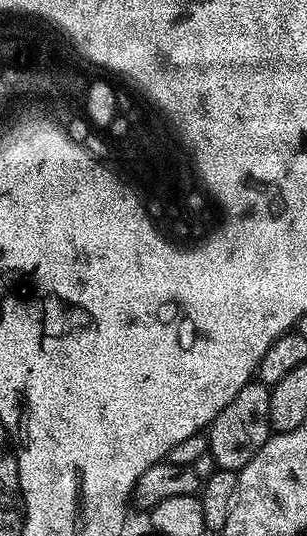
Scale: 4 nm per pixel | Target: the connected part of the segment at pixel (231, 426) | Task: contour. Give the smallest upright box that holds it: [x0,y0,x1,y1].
[207,381,273,472]

